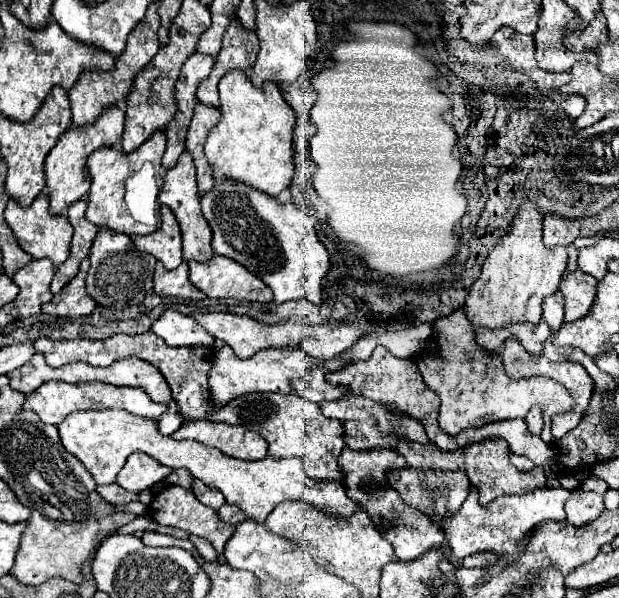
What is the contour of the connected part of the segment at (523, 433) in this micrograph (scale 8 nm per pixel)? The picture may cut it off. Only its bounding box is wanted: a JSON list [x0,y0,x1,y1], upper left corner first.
[451,420,559,466]

